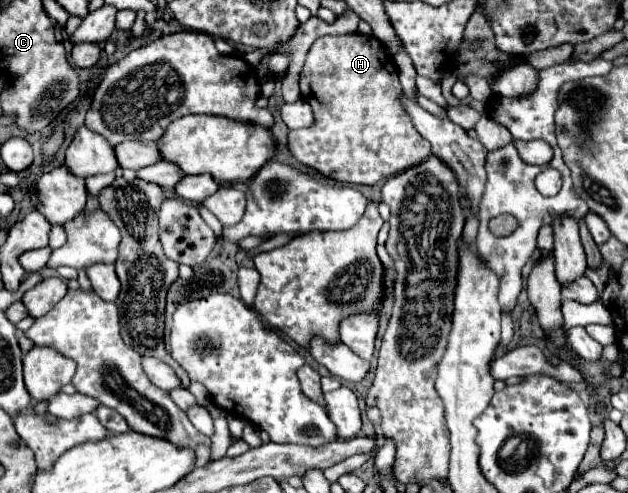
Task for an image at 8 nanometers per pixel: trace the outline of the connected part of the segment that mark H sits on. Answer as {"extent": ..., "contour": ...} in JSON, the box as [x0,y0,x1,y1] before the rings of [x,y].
{"extent":[289,35,431,185],"contour":[[[325,35],[319,37],[309,53],[301,71],[301,95],[313,107],[315,125],[289,133],[289,151],[301,163],[333,177],[339,183],[375,185],[391,175],[419,165],[431,155],[431,145],[415,131],[411,119],[403,111],[399,99],[401,85],[397,69],[385,45],[373,35]]]}

